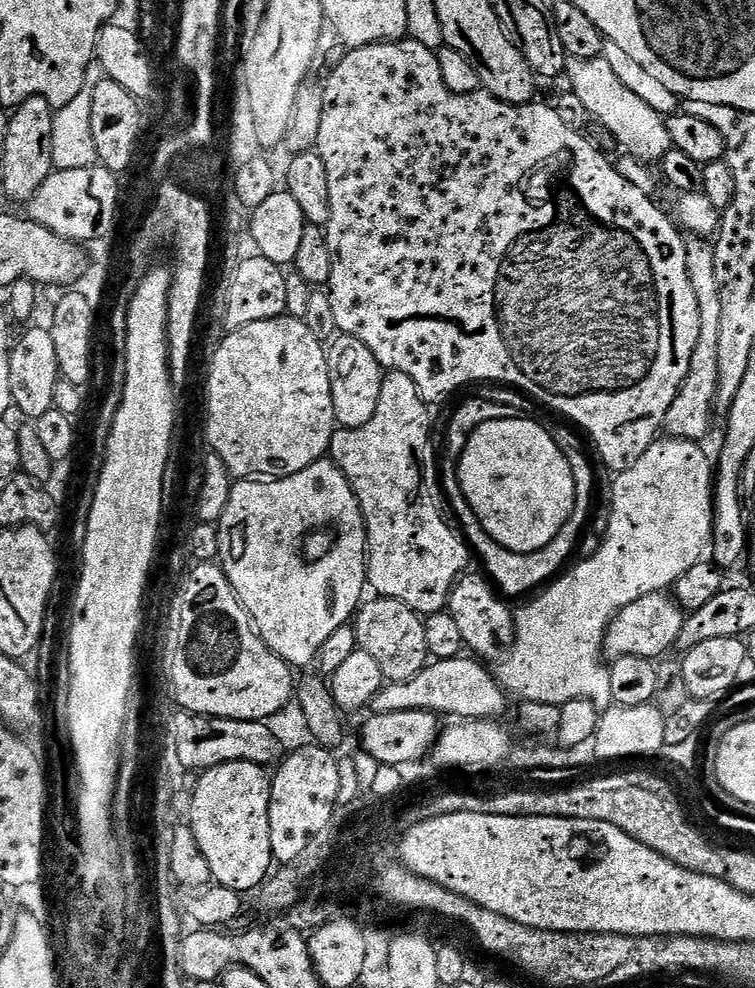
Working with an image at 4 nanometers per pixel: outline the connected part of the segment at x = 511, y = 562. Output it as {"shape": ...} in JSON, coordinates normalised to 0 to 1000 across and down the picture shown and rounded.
{"shape":[[[746,428],[742,429],[730,430],[728,436],[734,447],[744,455],[750,468],[755,468],[755,476],[760,480],[760,496],[763,497],[760,516],[755,520],[752,530],[744,532],[744,536],[736,541],[734,549],[726,551],[725,561],[662,561],[668,563],[646,563],[642,565],[642,576],[640,575],[640,578],[648,588],[669,604],[694,602],[694,604],[698,604],[701,601],[709,600],[717,593],[725,592],[732,585],[740,584],[754,574],[755,568],[752,566],[756,565],[758,558],[762,557],[763,550],[768,547],[768,537],[772,536],[774,529],[779,526],[779,517],[784,514],[784,493],[789,490],[788,484],[784,483],[784,470],[779,467],[779,462],[774,459],[767,443],[762,441],[764,438],[756,432],[748,431]]]}

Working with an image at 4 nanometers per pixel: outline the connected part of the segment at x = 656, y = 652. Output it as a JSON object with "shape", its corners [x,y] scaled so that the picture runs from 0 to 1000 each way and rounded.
{"shape":[[[881,600],[853,602],[821,616],[815,626],[805,631],[800,643],[800,664],[807,669],[825,664],[856,665],[861,669],[875,667],[894,655],[898,642],[906,633],[906,626],[905,616],[886,602]]]}

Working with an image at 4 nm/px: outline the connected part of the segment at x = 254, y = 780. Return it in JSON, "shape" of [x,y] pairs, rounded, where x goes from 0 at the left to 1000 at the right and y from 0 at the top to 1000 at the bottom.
{"shape":[[[317,769],[274,778],[266,784],[258,802],[253,803],[254,831],[252,837],[273,872],[278,872],[282,892],[293,899],[319,905],[334,905],[352,891],[363,879],[358,860],[358,800],[360,790],[346,774]]]}

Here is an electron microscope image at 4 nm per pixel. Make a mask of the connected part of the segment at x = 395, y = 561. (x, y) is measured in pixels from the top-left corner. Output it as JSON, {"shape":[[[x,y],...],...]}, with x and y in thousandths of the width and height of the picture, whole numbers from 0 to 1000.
{"shape":[[[514,377],[506,387],[506,399],[501,399],[501,415],[495,415],[495,423],[490,423],[485,431],[446,432],[437,454],[440,469],[449,472],[457,484],[466,489],[472,507],[477,509],[477,519],[482,521],[491,598],[494,595],[498,603],[510,603],[543,613],[543,617],[555,619],[562,626],[592,616],[593,602],[621,574],[621,552],[607,541],[585,513],[585,494],[583,498],[583,490],[577,487],[577,457],[572,454],[572,425],[567,422],[567,413],[568,410],[554,399],[554,391],[548,391],[542,381]]]}

